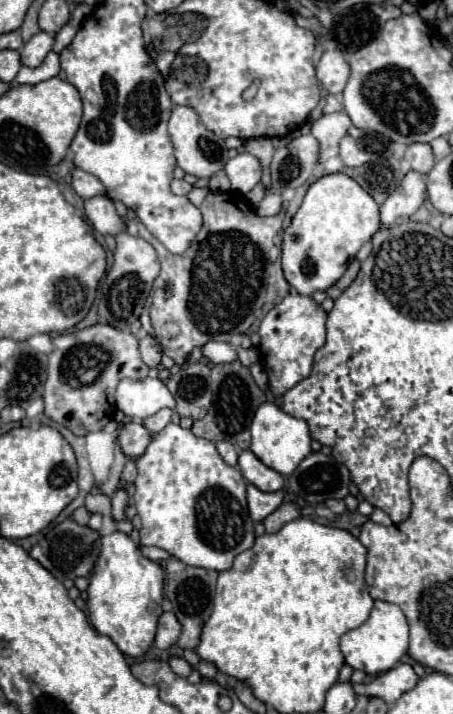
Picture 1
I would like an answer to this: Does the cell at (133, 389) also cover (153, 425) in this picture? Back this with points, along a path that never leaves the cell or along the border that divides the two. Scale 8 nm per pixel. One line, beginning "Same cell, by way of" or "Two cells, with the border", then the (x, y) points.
Two cells, with the border (143, 423), (143, 421), (146, 418), (154, 416), (154, 414), (157, 414), (164, 408), (171, 408), (174, 410)

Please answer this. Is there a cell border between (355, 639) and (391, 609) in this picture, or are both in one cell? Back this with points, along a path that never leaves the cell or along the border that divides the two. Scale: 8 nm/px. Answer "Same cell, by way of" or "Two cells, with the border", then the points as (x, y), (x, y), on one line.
Same cell, by way of (374, 626)

